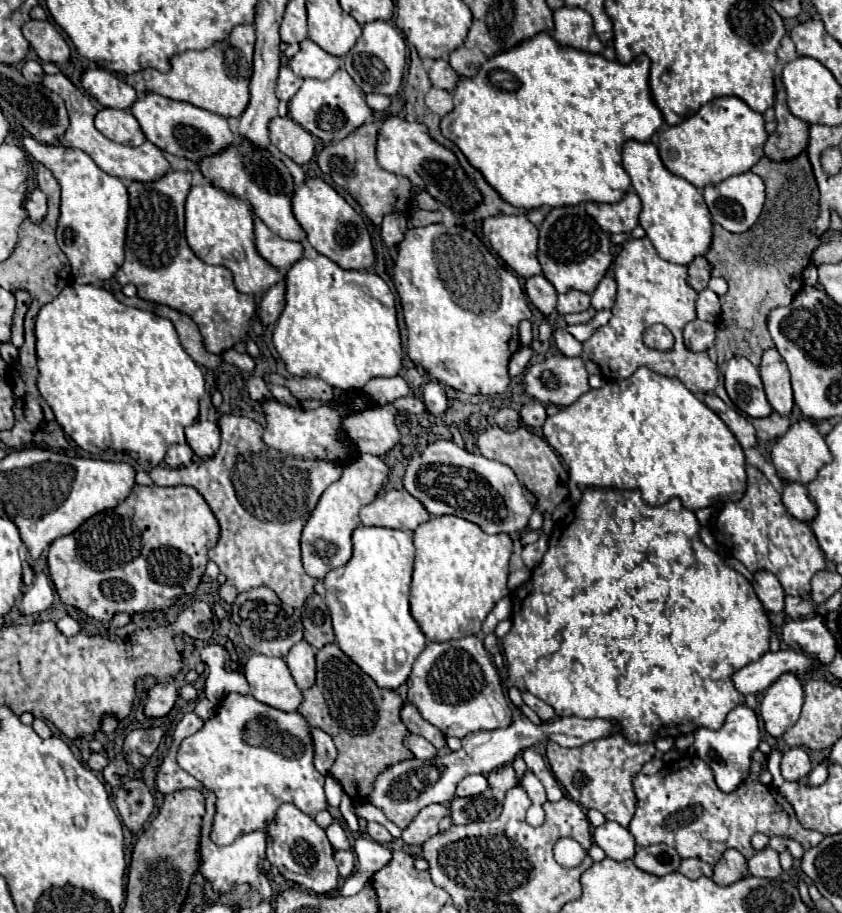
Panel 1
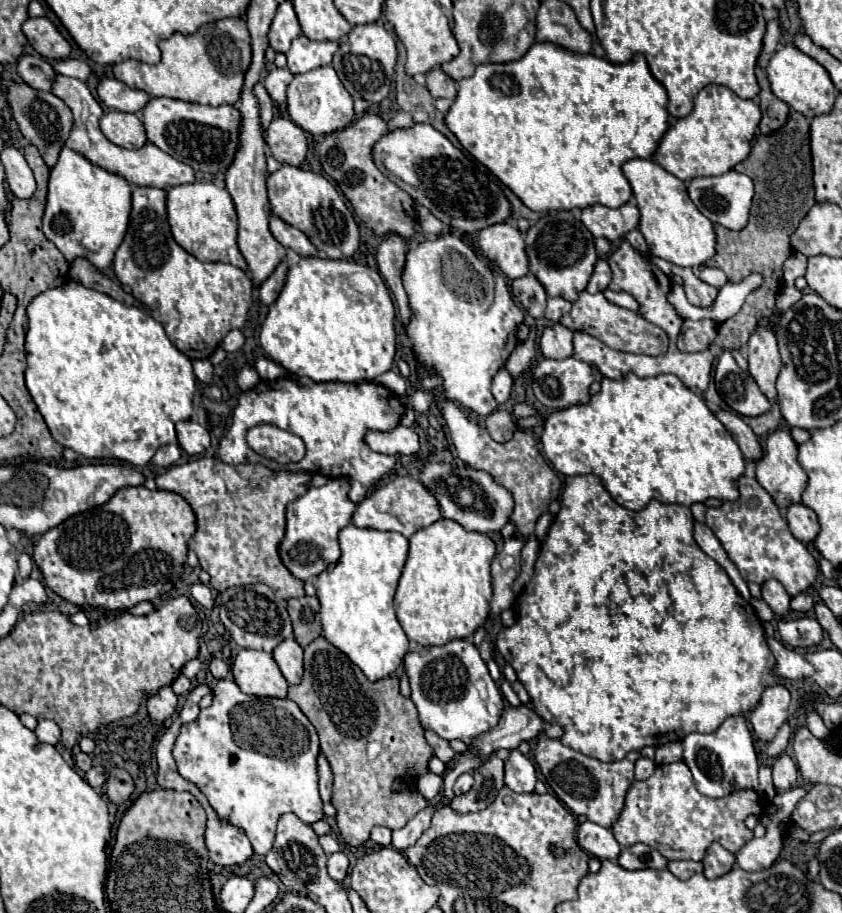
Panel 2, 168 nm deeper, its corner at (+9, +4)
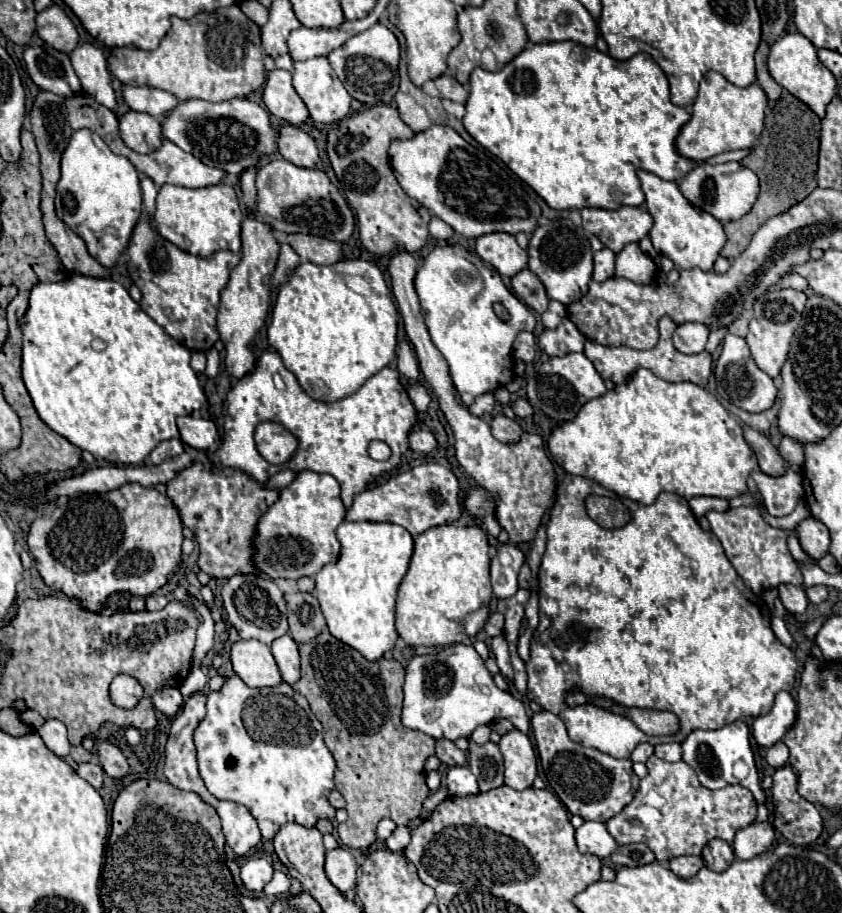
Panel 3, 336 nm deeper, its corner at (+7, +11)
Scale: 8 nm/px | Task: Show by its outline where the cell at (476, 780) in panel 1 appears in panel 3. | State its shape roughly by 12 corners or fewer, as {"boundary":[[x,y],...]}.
{"boundary":[[451,767],[445,775],[453,797],[477,795],[477,777],[469,767]]}

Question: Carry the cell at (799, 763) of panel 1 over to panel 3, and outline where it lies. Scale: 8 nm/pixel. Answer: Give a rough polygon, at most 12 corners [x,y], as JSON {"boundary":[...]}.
{"boundary":[[789,765],[773,775],[773,827],[793,845],[813,843],[823,821],[797,793]]}

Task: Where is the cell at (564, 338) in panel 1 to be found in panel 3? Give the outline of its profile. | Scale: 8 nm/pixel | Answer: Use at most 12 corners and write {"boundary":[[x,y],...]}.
{"boundary":[[565,317],[543,331],[539,347],[549,357],[581,353],[585,337]]}

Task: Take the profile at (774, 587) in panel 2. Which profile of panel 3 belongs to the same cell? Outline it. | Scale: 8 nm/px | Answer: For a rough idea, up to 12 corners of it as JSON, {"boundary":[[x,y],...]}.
{"boundary":[[779,585],[779,599],[793,615],[809,605],[805,591]]}

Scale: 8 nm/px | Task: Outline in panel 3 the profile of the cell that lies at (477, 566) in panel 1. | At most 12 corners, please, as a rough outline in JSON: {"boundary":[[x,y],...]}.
{"boundary":[[427,529],[399,587],[409,647],[461,643],[491,597],[487,535]]}

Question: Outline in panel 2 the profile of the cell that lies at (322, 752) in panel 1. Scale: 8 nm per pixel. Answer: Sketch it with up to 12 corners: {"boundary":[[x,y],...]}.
{"boundary":[[319,752],[319,792],[325,802],[331,800],[333,774],[323,752]]}

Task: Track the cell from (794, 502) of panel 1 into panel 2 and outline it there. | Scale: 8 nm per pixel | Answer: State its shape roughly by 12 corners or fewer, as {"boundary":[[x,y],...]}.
{"boundary":[[789,504],[785,518],[797,540],[813,542],[819,532],[815,512]]}

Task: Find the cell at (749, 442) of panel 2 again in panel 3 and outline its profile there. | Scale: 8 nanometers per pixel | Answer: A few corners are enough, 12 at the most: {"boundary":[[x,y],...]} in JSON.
{"boundary":[[743,427],[761,471],[785,475],[785,461],[763,433]]}

